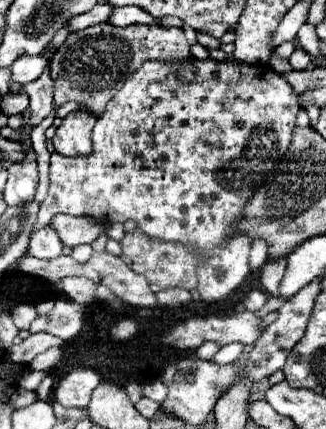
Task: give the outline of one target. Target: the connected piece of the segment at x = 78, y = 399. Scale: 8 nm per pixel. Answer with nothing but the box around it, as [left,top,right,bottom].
[54,367,100,407]

